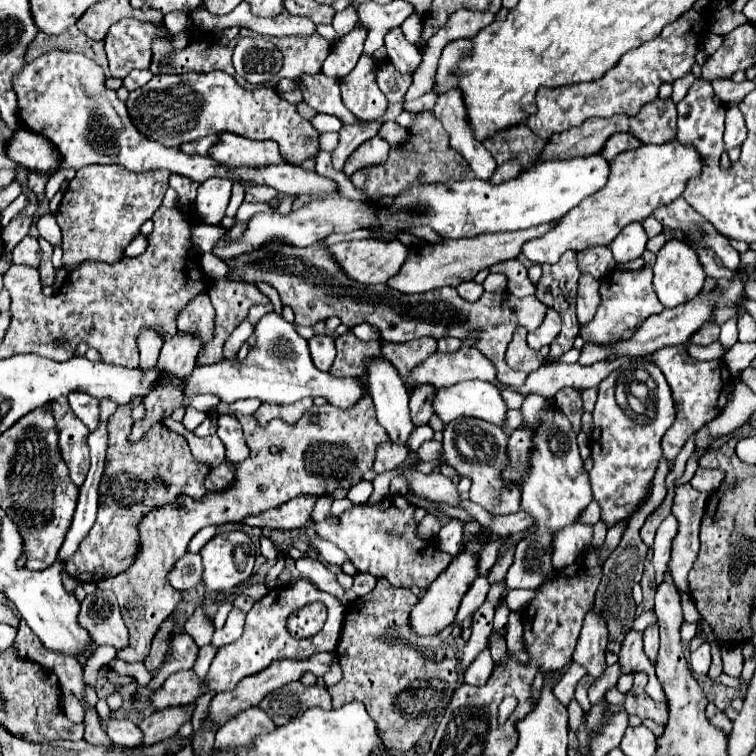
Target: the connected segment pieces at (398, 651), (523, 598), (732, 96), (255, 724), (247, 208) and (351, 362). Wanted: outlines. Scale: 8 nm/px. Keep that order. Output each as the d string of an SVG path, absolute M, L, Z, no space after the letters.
M379 579L377 587L369 595L357 597L345 611L345 629L337 645L337 659L343 669L343 679L337 685L327 687L333 697L333 709L339 709L351 701L361 701L367 707L369 717L375 721L385 747L399 751L415 747L419 737L433 725L435 717L449 705L453 693L461 685L453 645L443 643L437 635L417 637L409 631L409 611L417 601L419 599L409 589L393 587L387 579Z
M533 589L533 591L509 591L509 595L507 595L507 605L509 605L509 609L511 609L511 611L523 609L523 605L529 603L529 601L535 597L535 593L537 593L537 589Z
M725 79L725 81L719 81L719 83L711 83L711 85L713 85L715 93L723 99L723 103L725 103L727 107L741 103L743 97L755 89L755 83L753 83L753 81L733 83L731 79Z
M249 707L241 713L237 713L235 717L231 717L219 731L217 731L217 739L215 739L215 749L229 749L235 745L245 745L251 743L253 737L261 735L261 733L269 733L273 731L273 721L269 717L263 715L263 711L259 707Z
M243 202L237 211L235 221L247 222L255 214L259 212L271 211L272 208L268 203L247 203Z
M351 331L339 335L337 341L337 357L331 367L331 375L367 375L367 359L383 357L379 341L361 341Z

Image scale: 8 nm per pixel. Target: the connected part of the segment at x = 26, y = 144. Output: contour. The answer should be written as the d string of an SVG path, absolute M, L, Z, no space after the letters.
M15 129L9 141L13 143L7 143L5 151L9 151L9 157L13 157L13 161L19 165L35 171L53 171L53 167L57 167L57 151L53 151L53 147L49 147L41 135Z

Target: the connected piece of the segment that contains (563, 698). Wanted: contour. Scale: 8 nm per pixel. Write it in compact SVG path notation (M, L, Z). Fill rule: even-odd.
M573 663L573 665L569 667L569 671L563 675L563 679L553 687L552 692L554 696L559 699L563 705L569 705L569 701L571 701L573 695L575 695L575 685L577 685L577 681L579 681L585 673L587 673L587 671L585 671L583 665Z

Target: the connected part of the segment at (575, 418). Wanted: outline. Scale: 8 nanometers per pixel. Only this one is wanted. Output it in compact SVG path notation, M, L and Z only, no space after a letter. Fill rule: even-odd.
M561 389L555 395L555 401L561 407L561 411L569 417L569 421L573 423L573 431L579 433L579 429L581 429L581 415L583 415L581 393L577 389Z

